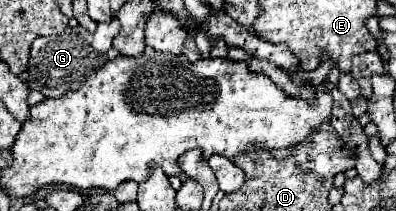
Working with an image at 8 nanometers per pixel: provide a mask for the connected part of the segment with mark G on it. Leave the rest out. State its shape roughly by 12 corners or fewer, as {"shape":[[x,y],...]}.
{"shape":[[117,16],[37,38],[29,88],[63,96],[107,62]]}

